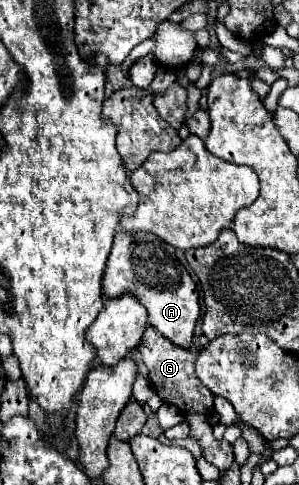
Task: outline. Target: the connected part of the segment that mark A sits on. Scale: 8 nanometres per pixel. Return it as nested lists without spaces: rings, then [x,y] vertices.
[[[116,232],[114,246],[102,280],[104,296],[116,298],[130,290],[148,310],[148,324],[182,348],[192,348],[194,328],[200,318],[200,298],[188,270],[178,262],[174,248],[154,234]]]

